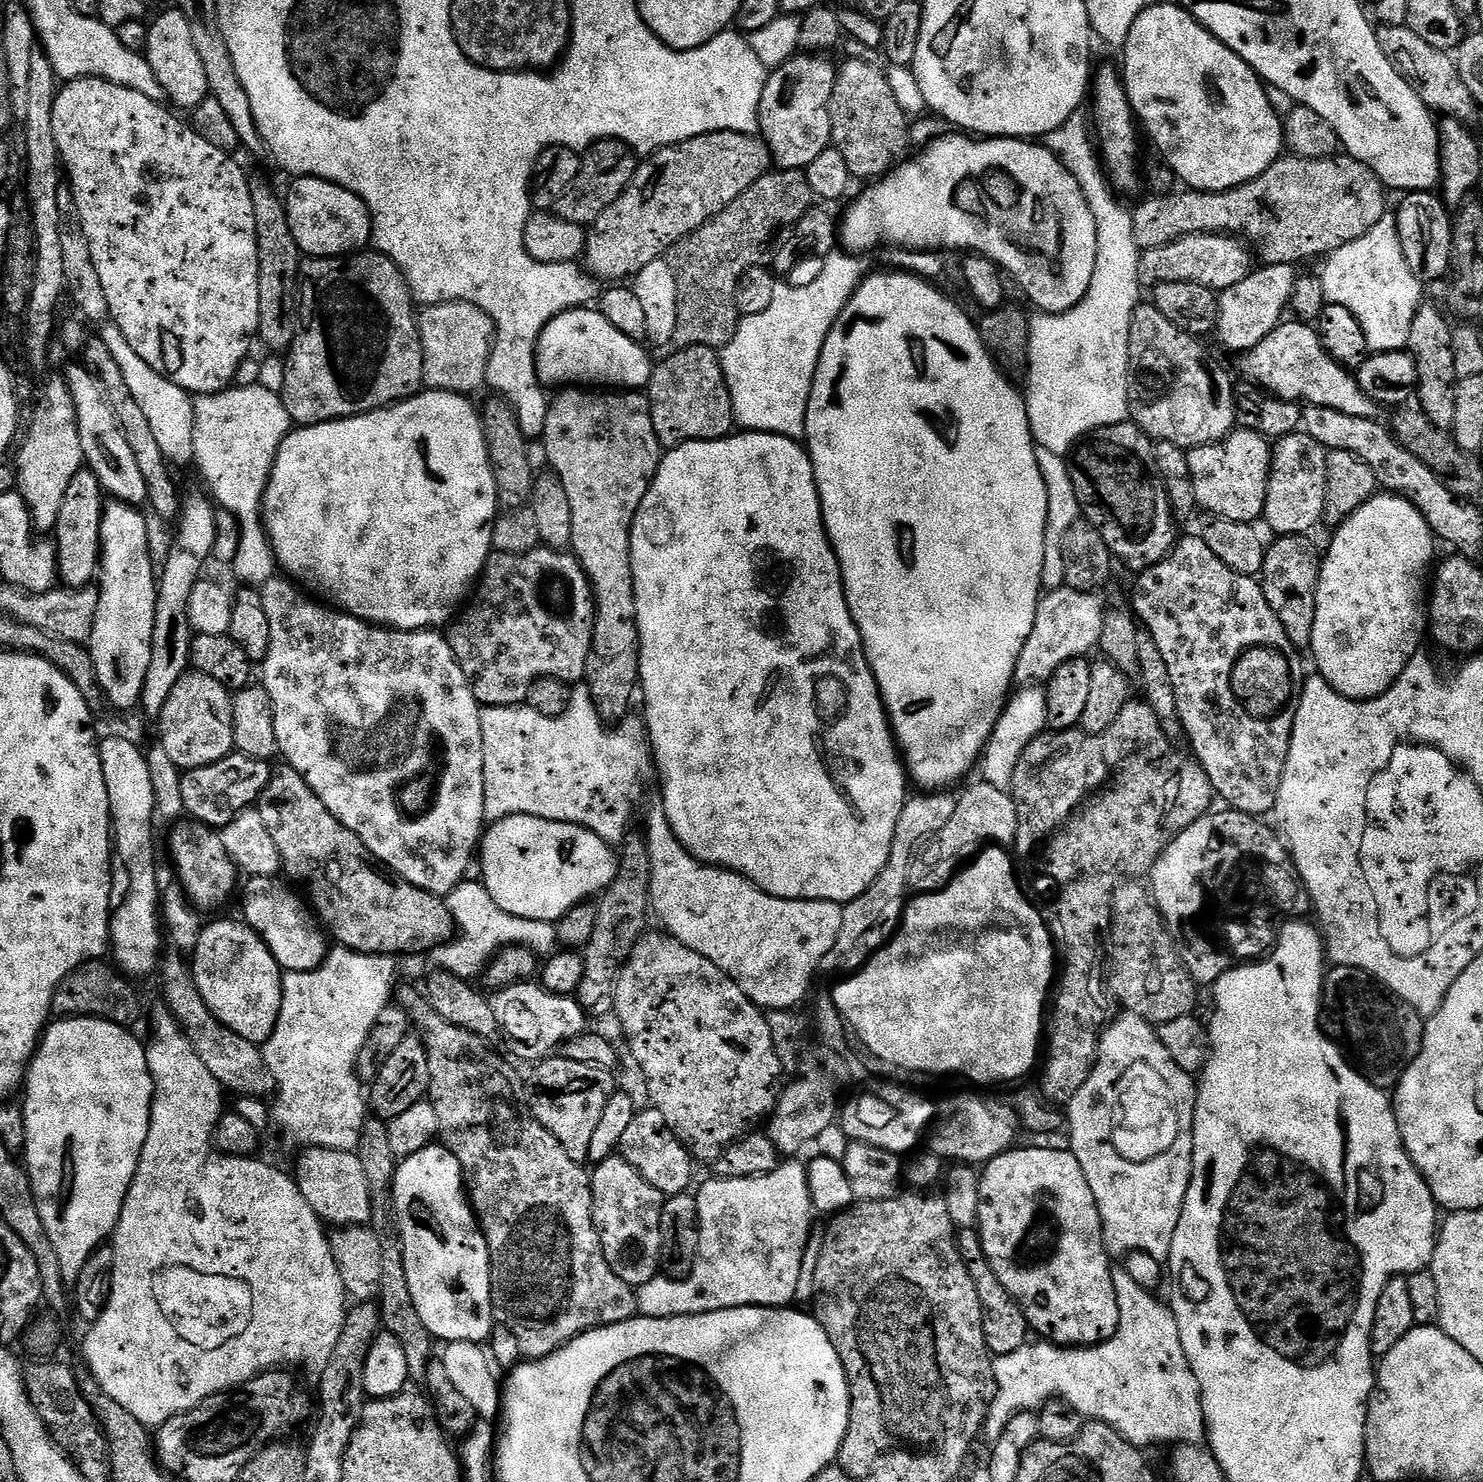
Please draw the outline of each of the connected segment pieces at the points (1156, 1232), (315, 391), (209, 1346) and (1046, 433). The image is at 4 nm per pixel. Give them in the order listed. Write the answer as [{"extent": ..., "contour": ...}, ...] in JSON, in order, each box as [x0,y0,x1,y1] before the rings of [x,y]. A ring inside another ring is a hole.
[{"extent":[1066,1011,1197,1262],"contour":[[[1125,1011],[1124,1016],[1117,1015],[1107,1028],[1100,1034],[1100,1048],[1096,1051],[1096,1064],[1092,1067],[1090,1078],[1086,1078],[1086,1086],[1074,1094],[1074,1098],[1066,1106],[1066,1132],[1072,1135],[1070,1151],[1078,1158],[1078,1166],[1082,1166],[1082,1174],[1086,1174],[1086,1182],[1090,1182],[1090,1191],[1094,1193],[1094,1202],[1098,1202],[1098,1214],[1102,1218],[1102,1230],[1104,1231],[1104,1245],[1110,1254],[1127,1254],[1130,1252],[1150,1252],[1154,1258],[1162,1262],[1167,1261],[1170,1254],[1170,1246],[1174,1242],[1174,1230],[1178,1230],[1178,1218],[1184,1209],[1186,1202],[1186,1190],[1190,1186],[1192,1177],[1192,1119],[1196,1109],[1197,1081],[1193,1073],[1182,1070],[1163,1051],[1156,1050],[1152,1056],[1144,1057],[1144,1028],[1146,1022],[1138,1018],[1134,1013]],[[1162,1057],[1164,1064],[1173,1066],[1174,1074],[1170,1074],[1170,1084],[1174,1090],[1174,1096],[1178,1100],[1178,1112],[1182,1120],[1182,1134],[1178,1138],[1178,1144],[1164,1152],[1162,1156],[1150,1156],[1144,1162],[1132,1160],[1124,1156],[1124,1152],[1118,1148],[1118,1128],[1126,1122],[1126,1104],[1124,1096],[1132,1090],[1134,1108],[1144,1108],[1148,1112],[1148,1106],[1152,1106],[1150,1096],[1150,1080],[1156,1078],[1158,1070],[1162,1072]],[[1124,1070],[1124,1084],[1112,1084],[1118,1074]]]},{"extent":[282,250,424,426],"contour":[[[361,250],[346,256],[318,256],[305,259],[300,266],[298,296],[302,301],[302,315],[298,320],[298,331],[294,342],[286,353],[288,365],[284,368],[284,390],[282,389],[285,408],[297,425],[307,426],[325,424],[331,420],[348,420],[352,416],[376,412],[380,408],[391,408],[393,404],[408,400],[421,391],[424,384],[424,351],[420,341],[418,308],[402,270],[391,258],[375,250]]]},{"extent":[84,1006,348,1430],"contour":[[[160,1006],[152,1016],[152,1040],[153,1044],[149,1043],[146,1048],[150,1074],[156,1087],[152,1095],[150,1130],[146,1134],[146,1146],[142,1146],[134,1182],[126,1194],[120,1220],[116,1223],[116,1231],[110,1237],[110,1247],[114,1250],[110,1302],[103,1314],[89,1327],[92,1329],[84,1340],[84,1360],[96,1385],[107,1396],[114,1398],[122,1410],[130,1410],[130,1414],[134,1414],[134,1418],[138,1418],[138,1422],[142,1422],[149,1430],[161,1428],[170,1422],[170,1418],[194,1410],[206,1402],[206,1398],[231,1392],[264,1372],[292,1366],[288,1364],[304,1364],[312,1378],[318,1378],[326,1370],[330,1354],[334,1354],[334,1346],[338,1346],[348,1313],[348,1295],[334,1258],[331,1237],[323,1220],[316,1215],[306,1198],[302,1198],[295,1179],[289,1173],[287,1176],[279,1172],[272,1164],[263,1164],[260,1158],[225,1156],[223,1152],[216,1151],[216,1124],[226,1111],[225,1089],[221,1088],[218,1078],[206,1070],[206,1062],[198,1058],[184,1029],[167,1007]]]},{"extent":[1025,111,1142,453],"contour":[[[1083,111],[1074,113],[1070,118],[1066,118],[1066,122],[1062,122],[1062,126],[1058,126],[1058,130],[1054,130],[1046,137],[1046,147],[1053,152],[1061,160],[1062,166],[1066,168],[1077,179],[1078,186],[1081,187],[1082,194],[1086,198],[1086,206],[1090,206],[1090,214],[1094,214],[1094,226],[1098,230],[1098,254],[1094,262],[1094,278],[1090,278],[1090,290],[1086,290],[1086,298],[1082,298],[1082,302],[1078,306],[1074,306],[1065,312],[1040,312],[1031,317],[1028,325],[1028,367],[1026,369],[1026,377],[1028,376],[1028,392],[1026,388],[1025,404],[1027,406],[1028,421],[1031,424],[1032,439],[1036,442],[1039,449],[1048,452],[1064,452],[1071,453],[1072,449],[1084,439],[1089,433],[1095,429],[1105,428],[1111,424],[1122,424],[1129,419],[1128,410],[1128,355],[1130,354],[1130,326],[1132,325],[1132,315],[1142,303],[1140,291],[1142,285],[1140,275],[1138,274],[1138,262],[1142,249],[1136,244],[1134,238],[1134,226],[1132,225],[1132,212],[1124,209],[1121,197],[1115,188],[1112,187],[1111,180],[1104,170],[1103,163],[1098,151],[1097,141],[1094,139],[1094,128],[1090,123],[1089,117]]]}]

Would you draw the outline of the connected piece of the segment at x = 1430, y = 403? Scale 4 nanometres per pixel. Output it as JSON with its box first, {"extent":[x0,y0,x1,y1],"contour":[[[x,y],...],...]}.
{"extent":[1408,303,1458,433],"contour":[[[1421,303],[1418,314],[1414,314],[1414,322],[1410,326],[1410,338],[1408,339],[1408,348],[1410,354],[1416,360],[1416,390],[1415,399],[1418,401],[1420,411],[1426,414],[1426,418],[1441,428],[1443,432],[1451,433],[1454,426],[1454,398],[1456,397],[1456,385],[1458,377],[1454,370],[1454,350],[1452,349],[1452,329],[1453,325],[1448,324],[1449,317],[1445,309],[1439,308],[1436,304]]]}

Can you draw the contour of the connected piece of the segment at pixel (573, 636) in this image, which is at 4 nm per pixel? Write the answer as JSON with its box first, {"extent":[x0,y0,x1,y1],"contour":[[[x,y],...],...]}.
{"extent":[446,546,596,708],"contour":[[[537,546],[522,554],[493,551],[474,589],[474,599],[447,629],[446,639],[460,659],[477,702],[493,708],[523,705],[534,685],[546,678],[560,680],[569,686],[579,685],[586,674],[595,625],[596,602],[592,598],[592,585],[579,560],[571,551]]]}

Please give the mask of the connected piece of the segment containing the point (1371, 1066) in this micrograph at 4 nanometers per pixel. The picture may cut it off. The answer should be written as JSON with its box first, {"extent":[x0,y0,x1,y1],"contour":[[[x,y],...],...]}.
{"extent":[1322,966,1425,1090],"contour":[[[1332,966],[1327,969],[1322,997],[1323,1027],[1327,1035],[1350,1054],[1352,1067],[1375,1088],[1392,1090],[1400,1083],[1402,1074],[1420,1053],[1425,1023],[1425,1017],[1373,980],[1370,974],[1357,968]]]}

